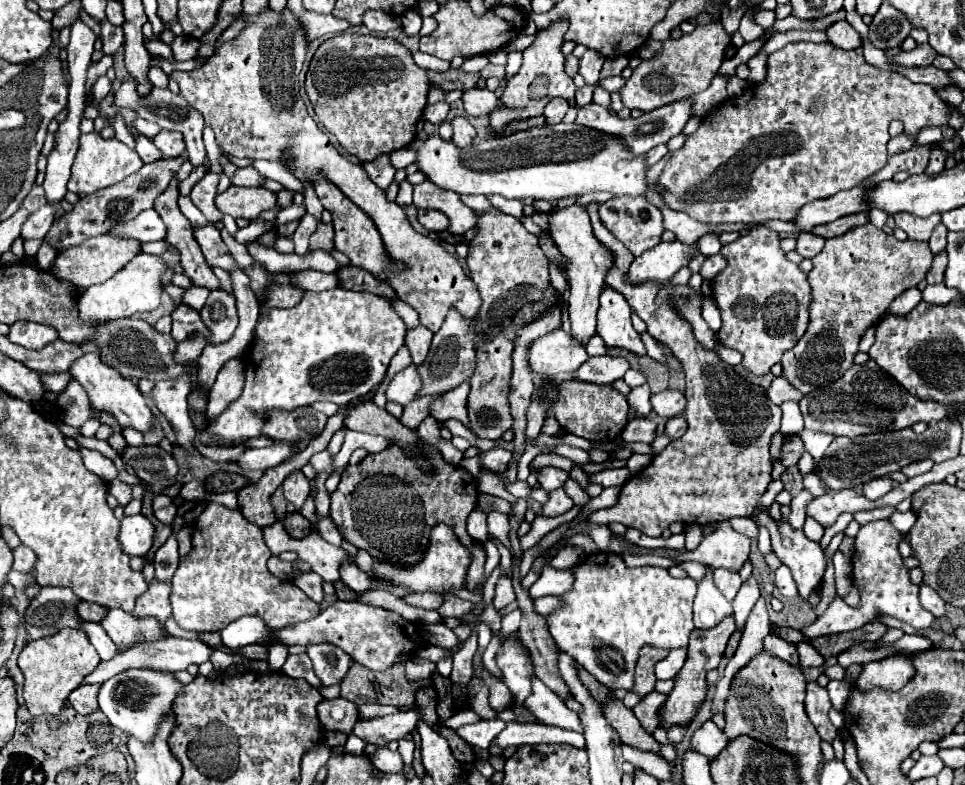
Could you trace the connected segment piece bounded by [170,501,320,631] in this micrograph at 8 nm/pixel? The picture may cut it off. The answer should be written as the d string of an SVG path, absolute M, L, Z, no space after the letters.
M210 501L198 517L198 529L194 529L192 533L192 549L186 557L180 559L180 567L172 579L170 603L176 623L188 631L220 631L224 629L224 625L244 615L256 615L262 617L270 629L282 629L286 625L316 617L320 613L320 607L306 593L302 593L292 581L278 579L268 571L266 561L270 559L270 555L272 553L264 545L260 527L246 521L240 509L228 509Z

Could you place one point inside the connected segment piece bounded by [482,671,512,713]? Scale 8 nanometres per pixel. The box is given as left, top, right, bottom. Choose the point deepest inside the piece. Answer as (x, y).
(500, 699)

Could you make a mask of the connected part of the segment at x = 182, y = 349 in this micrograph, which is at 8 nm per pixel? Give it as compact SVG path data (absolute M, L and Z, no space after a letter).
M196 333L196 341L182 341L182 343L178 343L178 351L174 353L174 359L178 363L194 361L200 355L200 351L204 349L204 345L206 345L204 335L202 333Z

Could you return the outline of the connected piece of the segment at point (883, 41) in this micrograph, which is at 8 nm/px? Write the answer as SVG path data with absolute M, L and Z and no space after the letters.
M884 1L878 13L874 15L874 21L870 23L868 39L878 49L892 49L892 47L900 47L902 41L910 35L910 31L912 31L912 23L908 21L908 17L904 17L904 13L892 9L892 5Z

